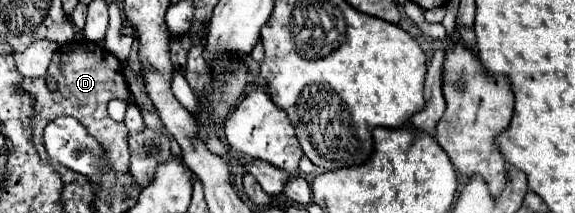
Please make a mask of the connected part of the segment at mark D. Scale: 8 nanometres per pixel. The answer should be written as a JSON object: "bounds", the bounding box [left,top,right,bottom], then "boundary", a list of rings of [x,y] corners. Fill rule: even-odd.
{"bounds":[21,41,129,173],"boundary":[[[77,41],[77,43],[61,45],[53,53],[53,61],[47,69],[47,77],[35,77],[31,79],[31,83],[25,83],[27,79],[23,79],[21,83],[21,87],[33,97],[35,115],[29,119],[29,125],[33,129],[31,139],[37,153],[41,155],[43,127],[55,117],[69,115],[69,117],[75,117],[89,131],[89,135],[93,135],[99,141],[99,145],[105,149],[107,165],[117,173],[127,173],[129,171],[129,147],[127,147],[129,131],[125,123],[115,123],[107,113],[107,103],[111,99],[121,99],[123,103],[129,103],[129,85],[125,83],[125,77],[123,77],[123,63],[107,49],[99,47],[97,43]],[[47,77],[55,79],[57,83],[55,91],[47,87]]]}

